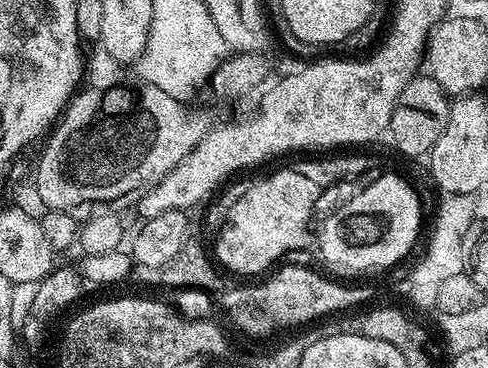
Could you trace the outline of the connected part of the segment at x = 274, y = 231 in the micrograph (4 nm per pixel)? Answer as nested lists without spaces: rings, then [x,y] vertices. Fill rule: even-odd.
[[[286,166],[281,172],[272,172],[261,178],[257,184],[252,184],[236,201],[231,201],[233,209],[232,220],[226,222],[224,236],[220,242],[220,256],[224,263],[232,265],[236,276],[247,272],[256,275],[257,269],[268,264],[272,257],[283,261],[287,252],[300,252],[308,243],[313,243],[314,236],[308,233],[312,224],[312,211],[316,208],[322,196],[322,190],[301,174],[296,174],[292,166]]]

